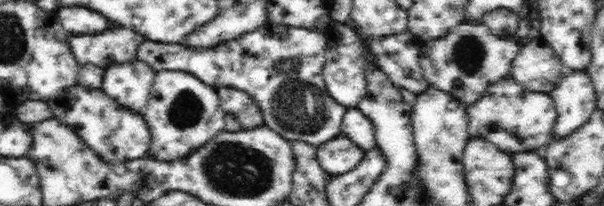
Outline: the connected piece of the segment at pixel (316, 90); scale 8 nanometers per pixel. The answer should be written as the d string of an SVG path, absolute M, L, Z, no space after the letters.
M265 23L249 33L242 33L234 40L226 41L214 48L197 50L197 53L195 51L189 53L189 49L181 49L181 43L169 45L169 43L147 41L141 44L136 57L151 65L156 72L165 69L185 71L211 89L233 88L247 93L261 108L265 126L293 142L305 142L317 146L341 133L341 120L346 109L331 97L327 89L323 75L326 55L325 33L313 32L305 28L273 27Z

